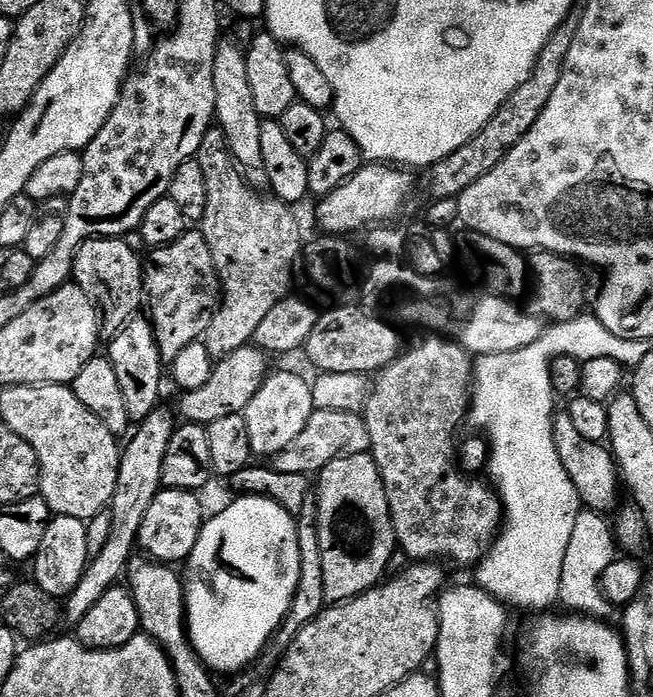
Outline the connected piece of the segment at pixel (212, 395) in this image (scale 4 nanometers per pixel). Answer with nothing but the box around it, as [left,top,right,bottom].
[179,346,270,426]

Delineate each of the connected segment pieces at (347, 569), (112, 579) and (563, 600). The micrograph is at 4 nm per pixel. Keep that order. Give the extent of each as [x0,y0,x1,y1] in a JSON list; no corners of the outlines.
[[314,452,398,604],[63,406,178,626],[559,509,618,622]]

